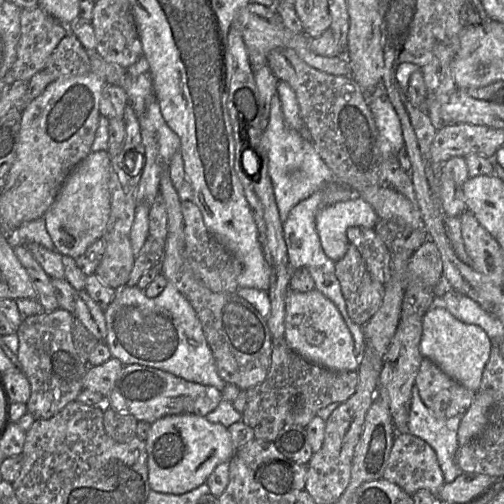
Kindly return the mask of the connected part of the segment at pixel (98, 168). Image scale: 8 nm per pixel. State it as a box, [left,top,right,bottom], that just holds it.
[44,151,111,259]

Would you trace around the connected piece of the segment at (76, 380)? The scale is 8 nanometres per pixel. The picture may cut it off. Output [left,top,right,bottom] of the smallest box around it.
[17,308,87,420]

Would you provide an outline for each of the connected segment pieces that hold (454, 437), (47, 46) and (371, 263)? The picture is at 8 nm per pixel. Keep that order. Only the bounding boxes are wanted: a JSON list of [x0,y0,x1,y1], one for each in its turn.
[[407,383,464,483],[5,7,68,87],[347,226,392,285]]

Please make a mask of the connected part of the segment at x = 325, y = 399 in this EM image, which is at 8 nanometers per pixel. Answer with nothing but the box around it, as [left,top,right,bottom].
[242,337,359,442]

